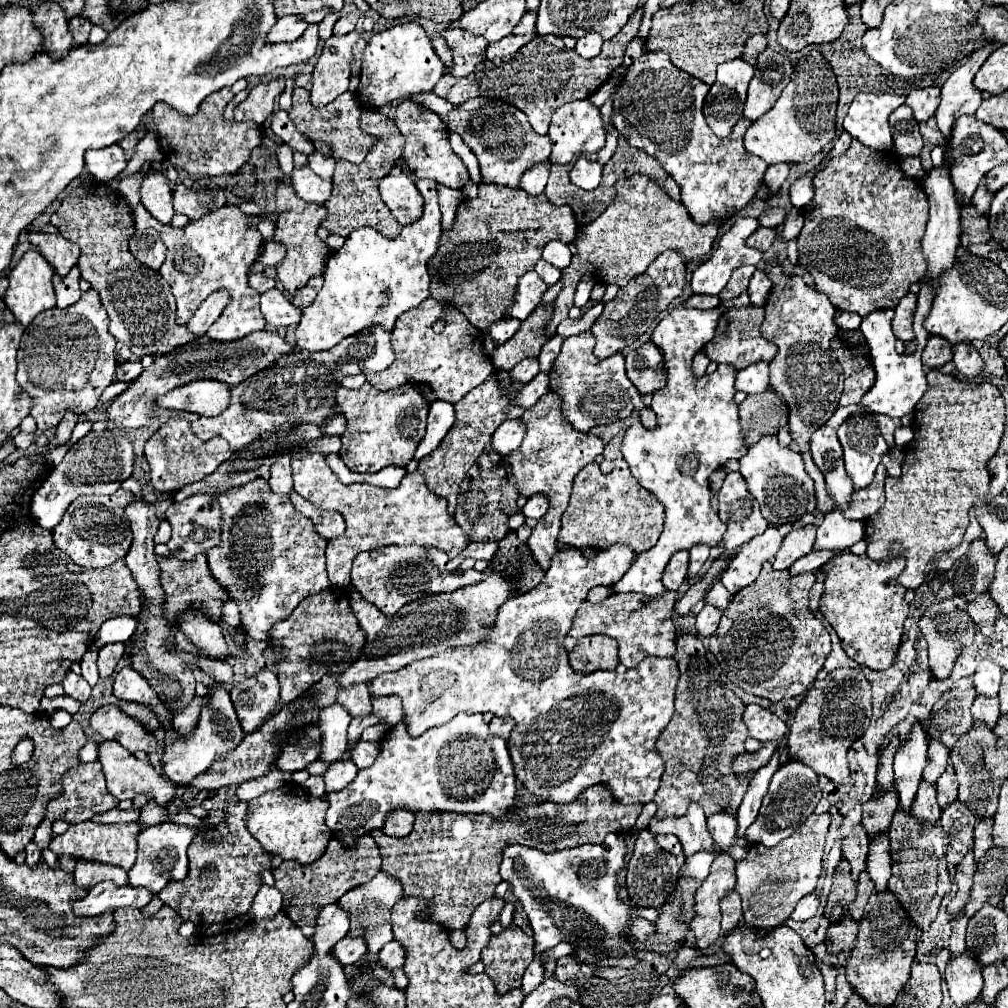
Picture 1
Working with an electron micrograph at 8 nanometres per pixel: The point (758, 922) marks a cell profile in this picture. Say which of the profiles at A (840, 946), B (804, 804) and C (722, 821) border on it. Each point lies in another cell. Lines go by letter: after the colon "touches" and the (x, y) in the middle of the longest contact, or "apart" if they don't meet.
A: apart
B: touches (785, 839)
C: touches (746, 856)

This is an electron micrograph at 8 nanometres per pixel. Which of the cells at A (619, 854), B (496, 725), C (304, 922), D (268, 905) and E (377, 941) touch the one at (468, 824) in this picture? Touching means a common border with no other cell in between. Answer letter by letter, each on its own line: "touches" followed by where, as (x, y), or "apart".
A: touches (554, 850)
B: apart
C: touches (378, 850)
D: apart
E: touches (395, 878)

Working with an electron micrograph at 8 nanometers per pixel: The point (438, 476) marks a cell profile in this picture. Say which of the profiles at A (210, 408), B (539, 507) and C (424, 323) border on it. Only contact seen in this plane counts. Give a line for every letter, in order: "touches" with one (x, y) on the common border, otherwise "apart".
A: apart
B: apart
C: touches (472, 388)

